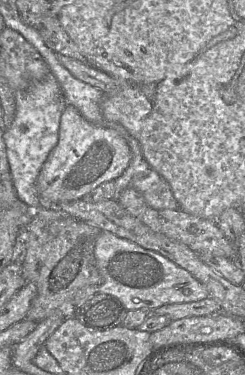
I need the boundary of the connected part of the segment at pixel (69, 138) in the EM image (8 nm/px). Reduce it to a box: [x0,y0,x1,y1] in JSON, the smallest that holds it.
[37,104,131,207]

